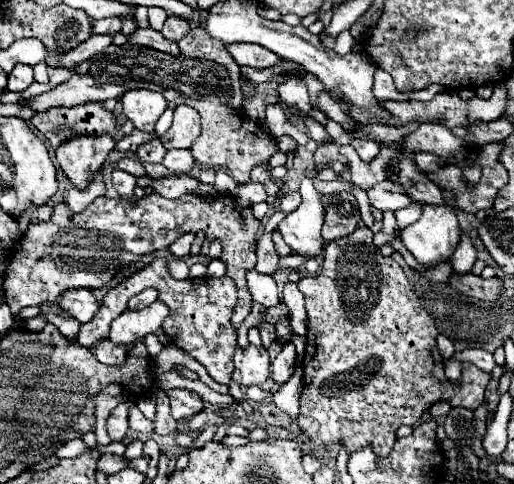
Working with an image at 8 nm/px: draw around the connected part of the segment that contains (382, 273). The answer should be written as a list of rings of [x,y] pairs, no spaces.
[[[369,227],[355,229],[343,239],[325,245],[323,269],[317,275],[307,275],[299,283],[305,295],[307,309],[307,349],[303,359],[303,391],[299,429],[321,451],[333,445],[343,445],[349,453],[371,447],[379,457],[387,457],[395,443],[395,431],[401,425],[415,425],[417,419],[437,401],[447,401],[451,407],[477,409],[483,403],[485,387],[491,375],[479,371],[470,363],[464,366],[461,383],[451,383],[443,375],[443,359],[435,347],[439,335],[435,321],[421,309],[419,297],[413,293],[403,269],[379,253],[373,245]]]

